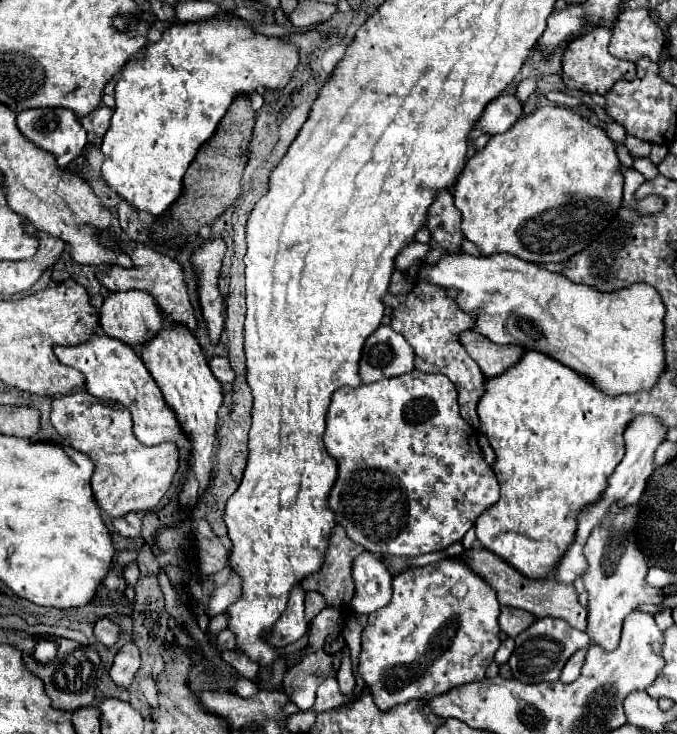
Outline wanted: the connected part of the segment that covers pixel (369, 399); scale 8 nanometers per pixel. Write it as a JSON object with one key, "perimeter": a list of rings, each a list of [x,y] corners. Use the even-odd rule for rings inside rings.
{"perimeter":[[[407,372],[397,378],[385,378],[373,384],[363,384],[359,388],[339,388],[333,394],[329,412],[327,412],[327,430],[325,430],[325,446],[327,452],[339,462],[339,476],[335,482],[335,488],[329,494],[329,508],[335,512],[337,524],[341,524],[347,530],[347,536],[361,544],[365,550],[373,554],[389,554],[389,556],[419,556],[427,552],[437,552],[447,548],[453,542],[463,540],[465,532],[475,524],[477,516],[495,504],[499,500],[499,482],[493,472],[493,468],[485,462],[483,452],[477,442],[479,434],[473,426],[469,426],[461,416],[459,416],[459,404],[457,404],[457,390],[455,384],[443,376],[443,374],[427,374],[427,372]]]}

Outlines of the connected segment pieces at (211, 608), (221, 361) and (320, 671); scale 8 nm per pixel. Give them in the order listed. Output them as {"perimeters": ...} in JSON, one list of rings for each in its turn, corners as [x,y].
{"perimeters":[[[[231,572],[229,580],[225,586],[219,586],[215,588],[213,596],[209,598],[209,604],[207,604],[207,616],[213,618],[217,614],[221,614],[229,604],[233,604],[241,594],[241,580],[237,574]]],[[[215,356],[215,358],[209,362],[209,366],[211,366],[211,372],[215,374],[215,378],[217,378],[219,382],[233,382],[235,372],[231,370],[231,366],[229,366],[229,360],[227,360],[227,358]]],[[[325,652],[309,654],[301,660],[301,664],[287,670],[283,678],[283,692],[289,696],[299,710],[309,710],[315,704],[317,686],[331,672],[331,656]]]]}

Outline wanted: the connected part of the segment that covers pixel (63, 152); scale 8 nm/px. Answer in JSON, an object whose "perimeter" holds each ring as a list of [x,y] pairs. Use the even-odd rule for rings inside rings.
{"perimeter":[[[31,108],[27,112],[19,112],[17,126],[31,142],[39,144],[39,148],[45,148],[47,152],[55,154],[57,164],[61,168],[67,168],[73,160],[77,160],[87,146],[87,132],[75,118],[75,114],[67,108]]]}

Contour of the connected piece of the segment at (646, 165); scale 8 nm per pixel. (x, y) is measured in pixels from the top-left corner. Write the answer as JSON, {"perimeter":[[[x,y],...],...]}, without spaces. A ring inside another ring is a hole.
{"perimeter":[[[635,158],[633,168],[639,170],[645,176],[645,180],[649,180],[649,178],[653,178],[653,176],[659,174],[658,168],[651,162],[651,158]]]}

